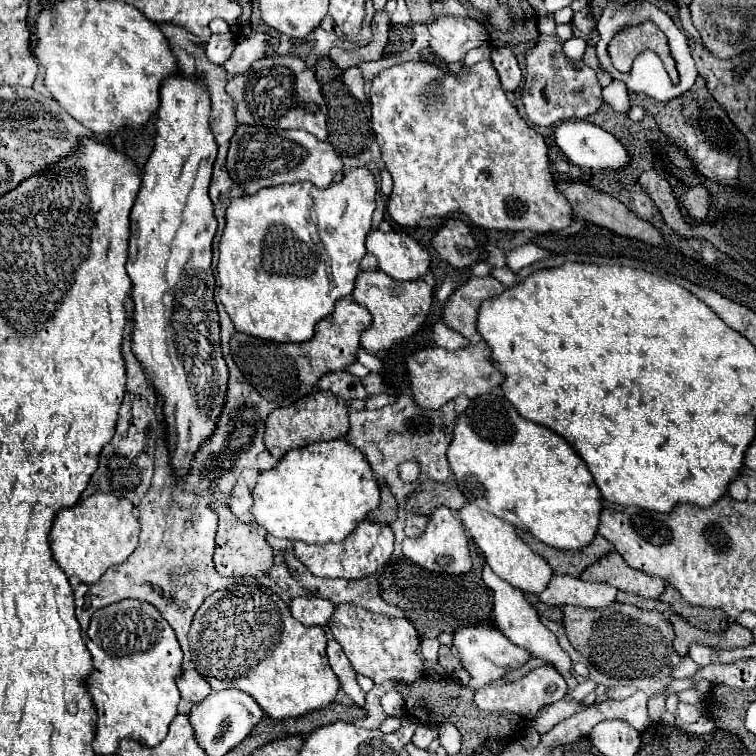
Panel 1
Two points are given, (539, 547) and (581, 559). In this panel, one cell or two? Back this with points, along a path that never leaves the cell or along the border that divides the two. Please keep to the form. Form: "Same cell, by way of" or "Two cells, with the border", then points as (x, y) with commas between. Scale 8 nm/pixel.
Same cell, by way of (560, 557)

